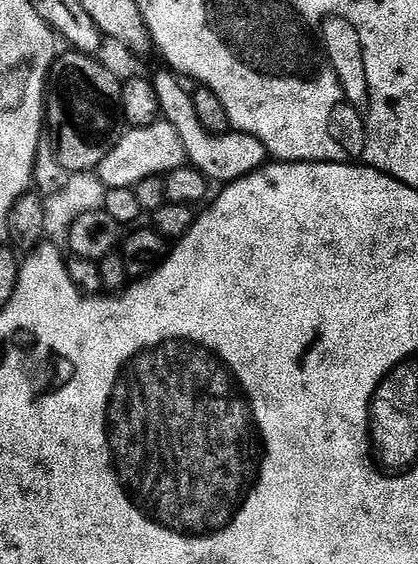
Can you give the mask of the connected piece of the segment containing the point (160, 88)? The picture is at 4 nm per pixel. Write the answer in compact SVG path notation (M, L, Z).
M162 71L153 76L159 110L165 123L173 126L173 130L177 130L178 136L181 137L181 146L185 146L187 155L186 163L190 167L196 168L202 176L207 177L208 181L220 180L220 185L226 186L235 180L253 174L268 163L267 147L257 138L253 138L253 134L234 130L225 136L209 134L209 130L205 130L205 126L201 126L201 122L197 118L197 110L193 110L192 93L186 92L179 85L180 77L174 71Z

